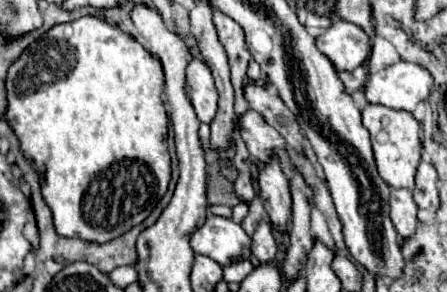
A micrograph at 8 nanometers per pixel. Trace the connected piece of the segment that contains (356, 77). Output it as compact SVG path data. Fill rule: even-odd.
M364 62L362 66L358 66L356 70L352 70L352 72L339 72L338 75L344 84L344 90L346 90L348 94L352 94L352 92L364 88L364 84L366 84L366 78L368 78L366 62Z

